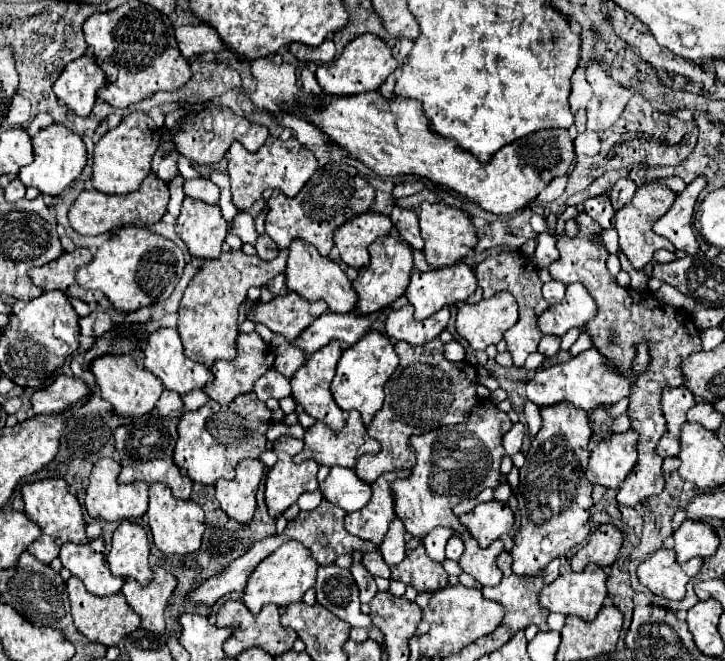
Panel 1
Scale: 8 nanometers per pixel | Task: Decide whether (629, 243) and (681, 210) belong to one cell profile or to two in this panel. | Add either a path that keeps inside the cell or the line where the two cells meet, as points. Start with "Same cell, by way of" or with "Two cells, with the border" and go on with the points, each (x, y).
Two cells, with the border (675, 250), (674, 245), (667, 238), (658, 236), (652, 228), (656, 220), (670, 210), (677, 195)

